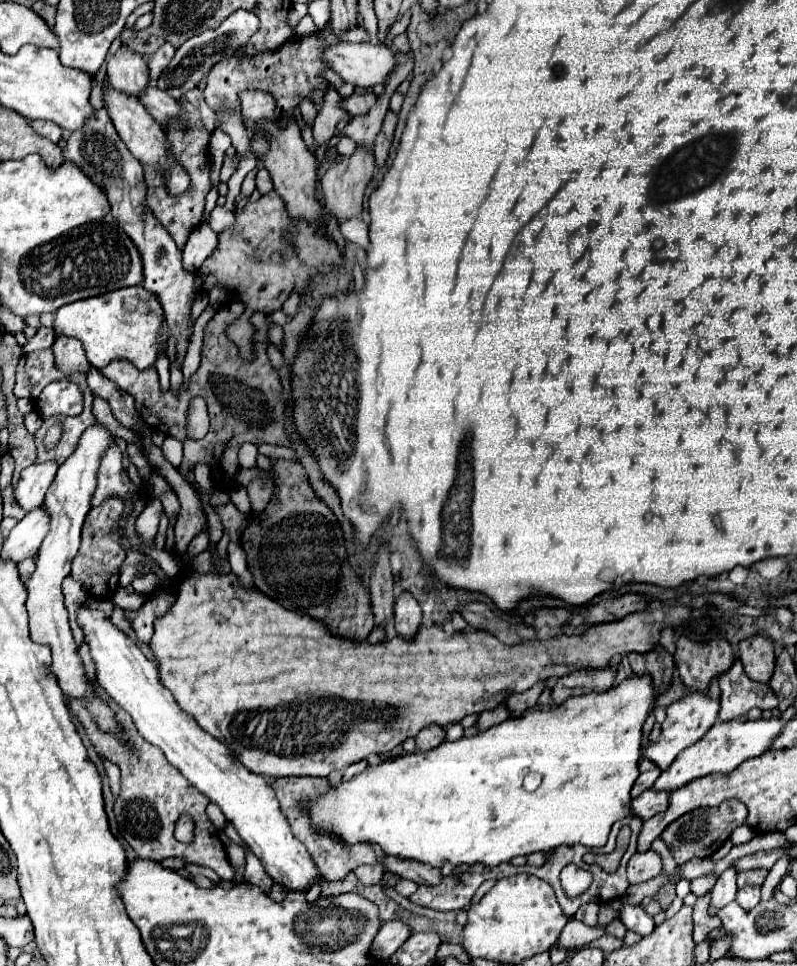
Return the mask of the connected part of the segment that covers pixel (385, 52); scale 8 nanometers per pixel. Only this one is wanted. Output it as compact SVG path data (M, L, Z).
M341 41L337 45L327 45L321 53L321 61L343 81L361 89L385 83L387 75L395 67L393 51L385 45L371 43Z

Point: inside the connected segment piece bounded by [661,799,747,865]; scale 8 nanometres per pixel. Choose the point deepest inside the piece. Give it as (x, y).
(699, 833)

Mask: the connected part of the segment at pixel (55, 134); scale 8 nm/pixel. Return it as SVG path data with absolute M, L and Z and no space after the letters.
M29 121L31 127L35 129L35 133L41 133L41 137L57 143L61 139L61 127L51 123L51 121Z

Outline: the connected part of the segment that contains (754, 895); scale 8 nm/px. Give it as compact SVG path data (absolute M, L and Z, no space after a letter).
M743 887L743 889L739 889L735 901L745 911L751 911L759 903L759 887Z

